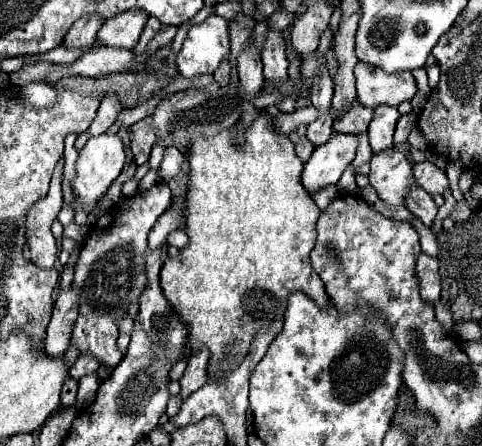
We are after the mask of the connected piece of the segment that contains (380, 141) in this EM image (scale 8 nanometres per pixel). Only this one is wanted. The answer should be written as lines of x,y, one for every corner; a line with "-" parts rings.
391,105
375,107
375,117
367,131
373,151
383,151
387,147
393,147
393,133
395,133
397,121
399,121
397,107
391,107

